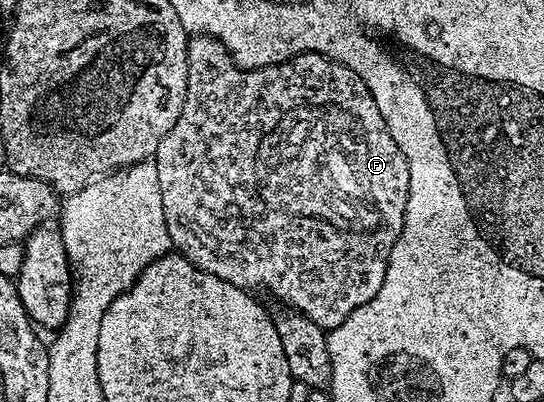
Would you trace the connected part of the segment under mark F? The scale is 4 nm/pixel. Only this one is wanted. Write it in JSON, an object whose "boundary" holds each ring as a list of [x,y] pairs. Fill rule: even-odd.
{"boundary":[[[209,34],[189,37],[186,64],[186,100],[182,100],[182,112],[178,112],[174,128],[166,132],[154,155],[171,249],[202,272],[210,272],[249,292],[265,290],[278,301],[285,302],[282,303],[285,307],[303,313],[325,332],[334,329],[346,320],[350,312],[354,312],[354,308],[362,308],[362,304],[378,296],[378,288],[382,288],[382,280],[386,280],[390,252],[404,227],[406,200],[410,192],[410,168],[406,156],[402,156],[402,148],[394,144],[394,136],[390,136],[390,128],[386,128],[386,120],[382,120],[382,112],[378,112],[370,88],[366,88],[350,68],[325,54],[293,54],[285,62],[273,66],[242,70],[220,39],[211,38]]]}

